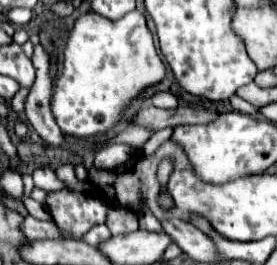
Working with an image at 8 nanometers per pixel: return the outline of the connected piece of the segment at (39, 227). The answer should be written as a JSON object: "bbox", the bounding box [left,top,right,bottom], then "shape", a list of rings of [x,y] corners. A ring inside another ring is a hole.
{"bbox":[24,216,62,242],"shape":[[[26,216],[24,218],[24,234],[28,236],[28,240],[32,242],[38,242],[38,240],[44,240],[44,238],[62,238],[58,226],[54,222],[44,222],[44,220],[36,220],[32,216]]]}

